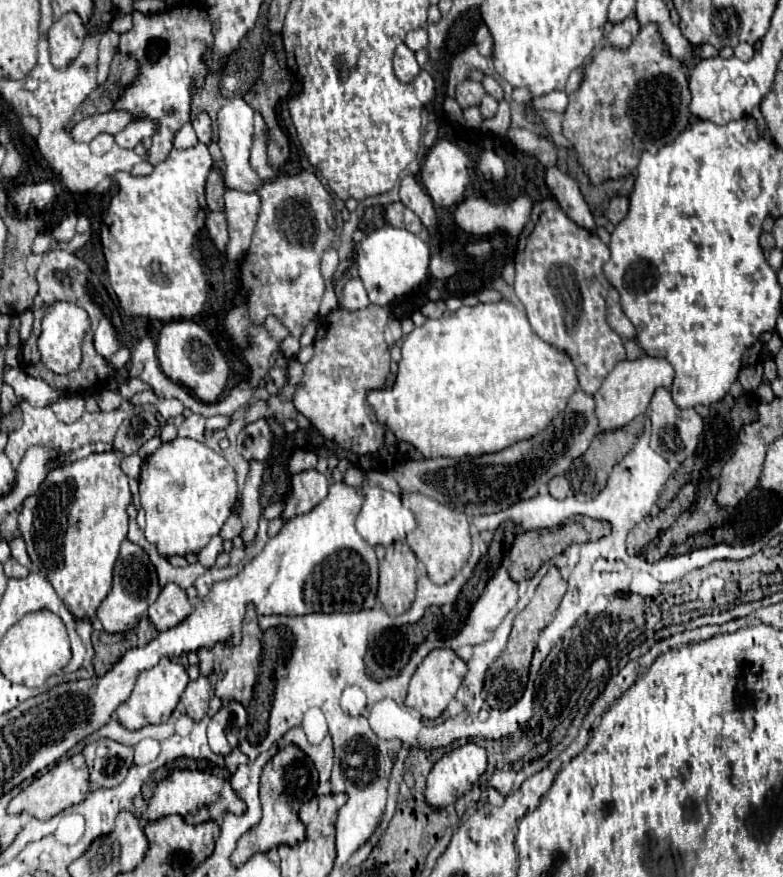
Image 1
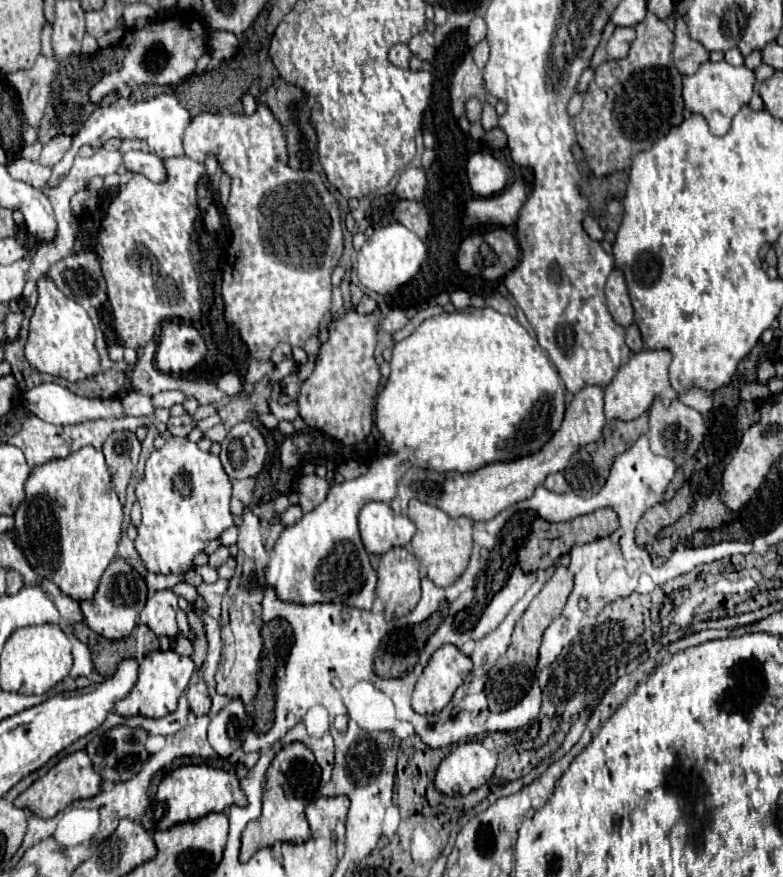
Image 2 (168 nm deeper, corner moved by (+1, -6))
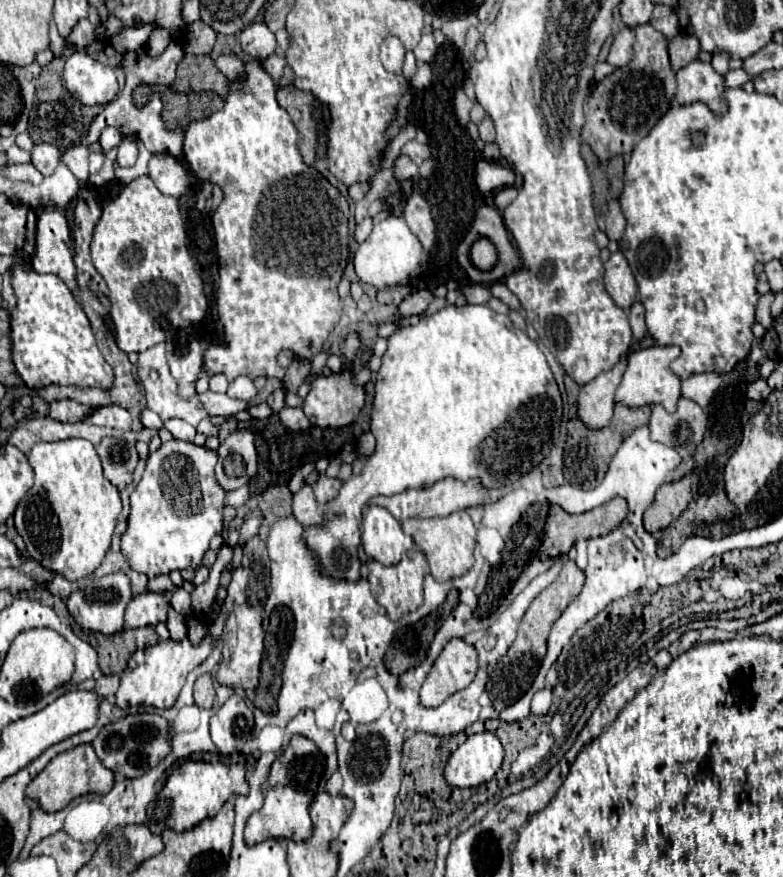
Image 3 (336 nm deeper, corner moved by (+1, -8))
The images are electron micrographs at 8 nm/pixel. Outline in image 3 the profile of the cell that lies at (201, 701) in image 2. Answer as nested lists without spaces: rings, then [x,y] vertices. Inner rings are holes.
[[[204,674],[194,684],[194,700],[200,708],[214,708],[216,706],[216,690],[212,684],[212,676]]]

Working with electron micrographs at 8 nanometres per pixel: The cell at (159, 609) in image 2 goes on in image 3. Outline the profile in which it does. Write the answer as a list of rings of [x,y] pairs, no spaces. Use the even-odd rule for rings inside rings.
[[[158,592],[136,594],[124,612],[124,624],[128,628],[156,626],[158,622],[166,622],[166,608],[168,600]]]

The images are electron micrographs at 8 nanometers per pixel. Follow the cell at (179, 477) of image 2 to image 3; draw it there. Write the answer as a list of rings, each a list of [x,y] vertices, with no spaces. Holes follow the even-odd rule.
[[[170,440],[162,444],[156,452],[150,452],[146,470],[136,490],[130,494],[130,514],[126,532],[120,538],[120,550],[132,570],[146,574],[148,578],[168,574],[172,570],[198,568],[202,564],[204,552],[216,532],[222,530],[222,508],[224,508],[224,490],[214,478],[216,452],[192,442]]]

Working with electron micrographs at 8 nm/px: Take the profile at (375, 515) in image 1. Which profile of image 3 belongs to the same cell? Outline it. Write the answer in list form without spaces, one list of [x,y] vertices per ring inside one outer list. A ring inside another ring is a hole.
[[[368,506],[362,520],[362,546],[368,558],[392,566],[412,548],[412,536],[402,532],[400,522],[382,506]]]

